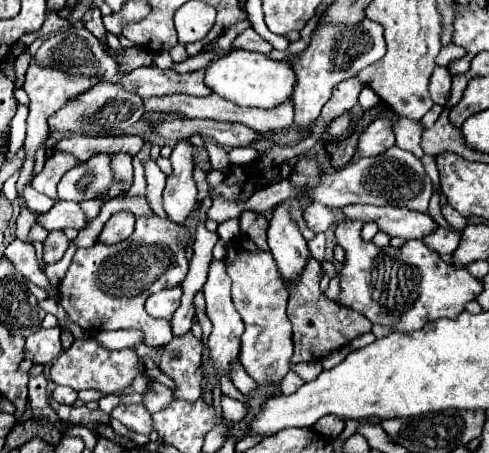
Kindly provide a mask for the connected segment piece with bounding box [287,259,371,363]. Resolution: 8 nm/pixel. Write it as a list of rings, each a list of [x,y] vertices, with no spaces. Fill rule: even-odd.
[[[317,259],[309,261],[307,269],[301,275],[301,281],[297,281],[297,289],[293,289],[293,297],[289,297],[287,317],[293,325],[293,343],[295,343],[295,353],[291,357],[293,363],[321,361],[333,351],[339,351],[345,345],[349,345],[355,337],[371,331],[371,321],[367,321],[367,317],[361,317],[361,313],[351,311],[347,307],[339,307],[321,293],[319,289],[321,277],[323,273],[319,261]]]

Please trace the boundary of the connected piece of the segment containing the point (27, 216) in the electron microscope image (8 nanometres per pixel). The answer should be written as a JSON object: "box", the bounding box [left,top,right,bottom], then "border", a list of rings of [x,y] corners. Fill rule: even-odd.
{"box":[17,203,35,241],"border":[[[21,203],[21,215],[19,215],[19,219],[17,219],[17,237],[21,239],[21,241],[27,241],[27,233],[29,233],[29,229],[35,225],[35,213],[33,211],[29,211],[23,203]]]}

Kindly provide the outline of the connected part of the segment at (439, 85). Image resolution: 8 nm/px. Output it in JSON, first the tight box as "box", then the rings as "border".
{"box":[429,67,451,105],"border":[[[435,67],[431,81],[429,81],[429,93],[431,99],[437,105],[445,105],[449,99],[449,89],[451,89],[451,75],[445,67]]]}

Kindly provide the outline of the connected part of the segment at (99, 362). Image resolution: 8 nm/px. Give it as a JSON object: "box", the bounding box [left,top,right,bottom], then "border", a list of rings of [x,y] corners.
{"box":[51,339,139,393],"border":[[[77,339],[51,365],[51,379],[57,385],[67,385],[75,391],[81,391],[81,389],[99,389],[103,393],[123,391],[125,387],[131,385],[135,375],[139,375],[137,355],[131,349],[107,351],[93,339]]]}

